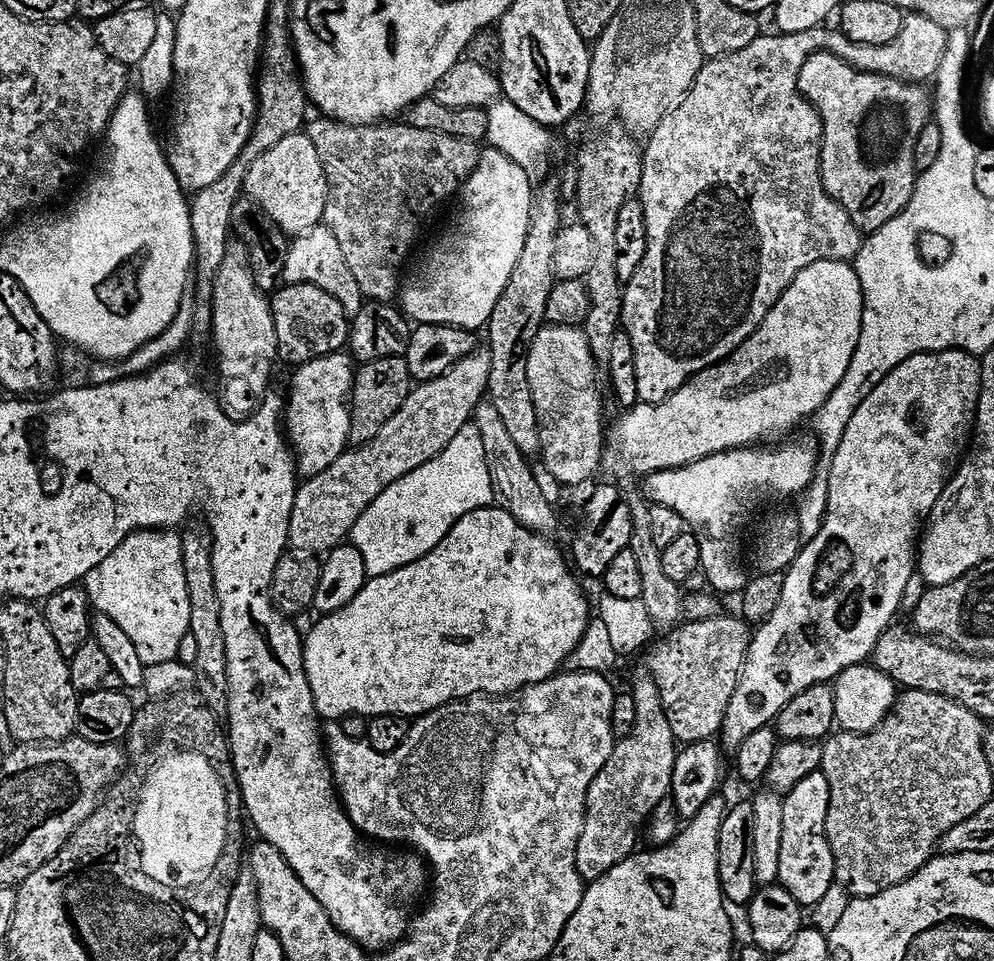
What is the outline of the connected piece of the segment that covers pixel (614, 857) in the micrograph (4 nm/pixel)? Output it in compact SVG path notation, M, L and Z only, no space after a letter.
M640 712L634 722L634 732L626 739L620 740L617 743L614 751L611 752L609 761L606 762L605 766L602 766L599 770L598 778L596 783L590 786L588 791L588 806L589 809L584 813L584 829L580 835L580 841L578 842L578 850L576 851L576 867L581 870L587 870L587 868L600 868L596 870L607 870L618 866L628 856L633 855L637 851L638 845L636 845L636 839L640 836L640 827L644 823L649 823L650 817L657 808L660 802L669 795L672 787L672 773L666 771L666 762L657 762L658 760L666 760L666 754L668 754L668 744L671 741L675 741L673 731L670 730L669 718L663 712Z

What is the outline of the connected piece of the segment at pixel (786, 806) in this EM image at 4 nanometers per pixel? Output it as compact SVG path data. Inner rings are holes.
M805 781L801 784L801 791L806 791L807 796L798 796L793 792L785 795L783 799L783 816L787 839L781 845L779 858L779 885L799 902L803 908L810 908L820 903L830 892L832 884L836 882L836 858L832 845L827 840L827 835L820 831L822 824L817 814L824 814L822 802L817 795L808 795L813 791L813 783Z

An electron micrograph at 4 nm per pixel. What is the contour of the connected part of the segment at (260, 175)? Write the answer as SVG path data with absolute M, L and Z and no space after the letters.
M297 134L282 138L274 150L266 150L244 179L243 195L248 196L288 235L297 240L306 238L315 228L324 224L324 211L330 203L330 181L322 158L311 135Z

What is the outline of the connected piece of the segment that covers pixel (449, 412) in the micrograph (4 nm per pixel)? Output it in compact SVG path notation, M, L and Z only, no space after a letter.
M476 372L465 380L454 381L452 385L448 385L448 382L444 378L427 381L423 385L424 398L416 398L412 404L401 403L397 412L390 417L372 440L361 443L358 446L361 448L353 447L345 451L328 468L317 471L314 475L317 476L313 480L305 479L299 485L288 531L293 553L296 551L300 556L308 556L311 552L328 554L333 548L343 545L351 537L358 518L366 514L366 510L374 502L374 498L382 494L382 490L394 486L398 478L406 478L406 474L418 470L418 466L430 462L438 454L442 454L446 446L454 442L454 434L458 434L458 430L462 430L465 424L473 419L474 409L481 399L480 392L488 388L488 376L484 372Z

